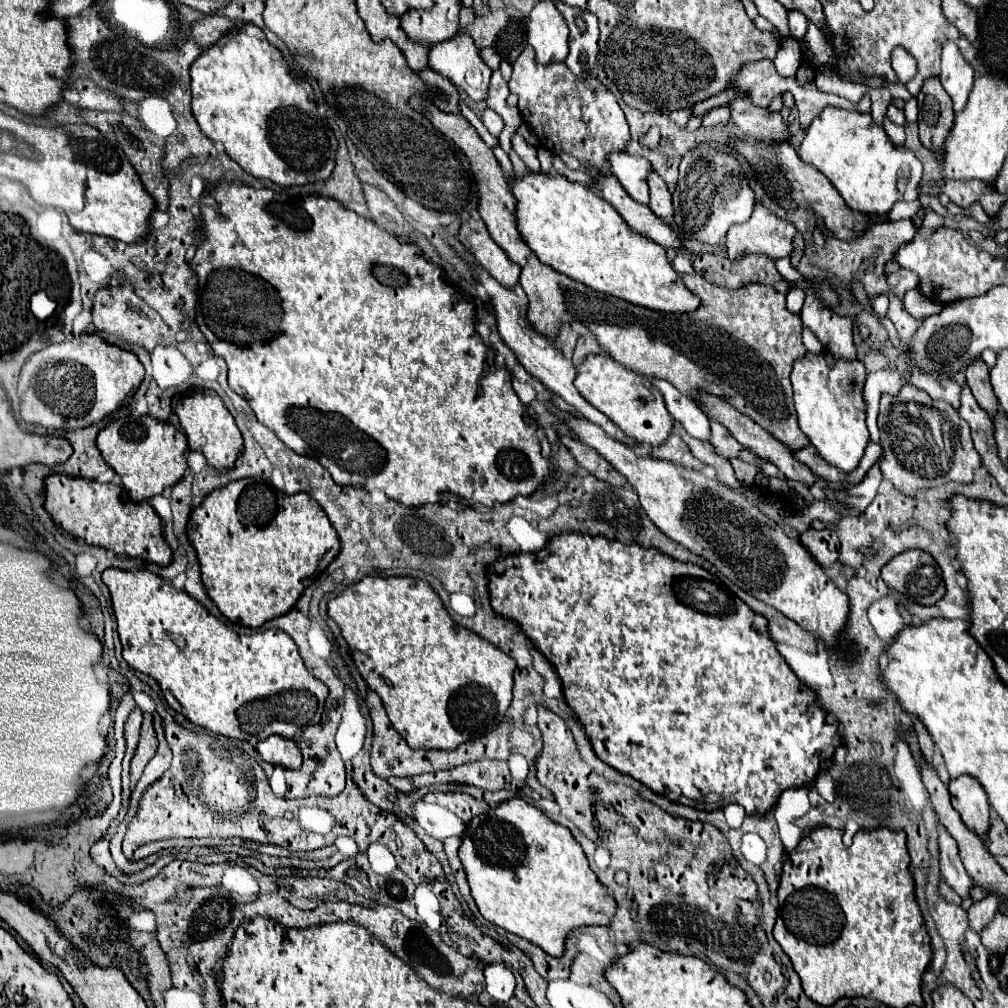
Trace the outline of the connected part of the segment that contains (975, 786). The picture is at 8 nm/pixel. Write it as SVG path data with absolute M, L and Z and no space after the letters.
M960 775L960 779L950 779L948 789L950 789L952 805L962 815L964 823L972 827L972 831L976 831L982 839L986 839L990 803L980 783L976 783L976 779L968 775Z

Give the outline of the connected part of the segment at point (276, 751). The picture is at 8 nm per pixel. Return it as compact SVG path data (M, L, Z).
M270 735L268 739L256 745L256 751L262 755L264 761L272 765L282 765L286 769L300 769L302 755L300 747L294 739L284 739L282 735Z

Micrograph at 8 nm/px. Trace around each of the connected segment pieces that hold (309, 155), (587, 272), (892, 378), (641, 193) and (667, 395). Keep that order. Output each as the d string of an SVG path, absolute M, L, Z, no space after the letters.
M242 25L226 33L216 45L202 51L190 67L192 77L192 115L202 133L214 143L222 143L226 153L256 179L270 179L282 187L306 185L330 179L334 171L338 141L332 127L318 119L312 85L300 79L284 61L280 49L268 43L256 25Z
M528 173L522 179L514 179L510 185L514 197L518 199L516 219L520 233L542 263L550 265L552 269L560 271L570 279L584 283L586 287L592 287L594 291L624 299L628 303L652 311L690 313L700 307L700 299L692 291L688 291L688 287L684 287L680 273L676 273L670 261L666 259L666 249L650 241L648 237L634 233L626 225L626 221L616 213L616 209L608 201L600 199L592 189L580 183L572 183L562 175L542 175L542 173Z
M886 369L866 375L864 399L866 399L866 403L868 403L866 425L870 433L870 441L875 443L879 443L880 441L880 430L876 417L878 417L878 401L880 401L880 397L882 397L882 393L896 395L896 393L900 391L900 387L906 385L906 377L908 377L908 373L886 371Z
M622 151L622 153L610 155L610 165L612 165L614 177L626 189L626 193L634 201L648 205L648 183L646 181L648 181L648 175L652 173L652 165L648 163L648 159Z
M650 379L650 383L662 391L664 403L670 411L670 415L682 423L682 427L696 439L708 441L710 435L710 419L702 413L702 409L684 393L680 393L674 385L662 379Z

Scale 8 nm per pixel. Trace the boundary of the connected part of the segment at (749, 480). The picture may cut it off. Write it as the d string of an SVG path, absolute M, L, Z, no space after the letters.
M738 458L730 459L729 461L735 471L735 477L738 481L747 485L754 484L758 470L753 465L739 460Z

